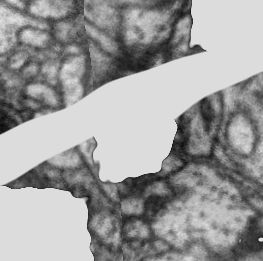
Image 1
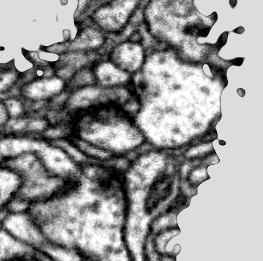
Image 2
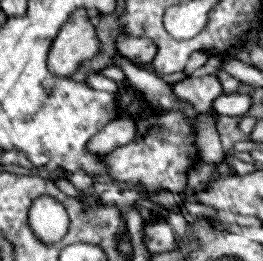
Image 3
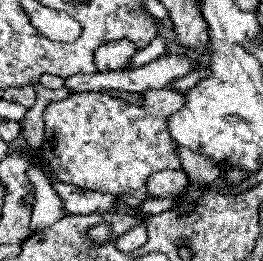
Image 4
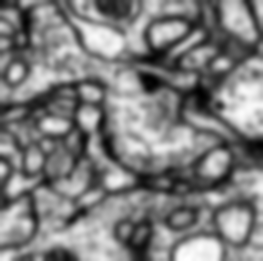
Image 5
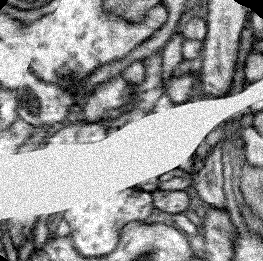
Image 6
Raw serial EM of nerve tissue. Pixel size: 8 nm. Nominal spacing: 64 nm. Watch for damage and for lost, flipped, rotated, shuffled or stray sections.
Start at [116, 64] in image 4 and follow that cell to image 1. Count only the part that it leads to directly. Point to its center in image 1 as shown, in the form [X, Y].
[109, 226]

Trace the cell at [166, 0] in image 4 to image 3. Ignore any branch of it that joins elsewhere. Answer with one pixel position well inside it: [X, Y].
[76, 42]

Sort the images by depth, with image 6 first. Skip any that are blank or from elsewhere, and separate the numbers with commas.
6, 2, 1, 3, 5, 4

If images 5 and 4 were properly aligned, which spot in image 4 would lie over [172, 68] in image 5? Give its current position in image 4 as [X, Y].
[122, 88]

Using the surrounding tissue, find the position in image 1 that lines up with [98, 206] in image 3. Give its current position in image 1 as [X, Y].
[197, 117]

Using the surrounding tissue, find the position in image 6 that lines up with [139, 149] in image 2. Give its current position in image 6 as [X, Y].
[74, 114]

